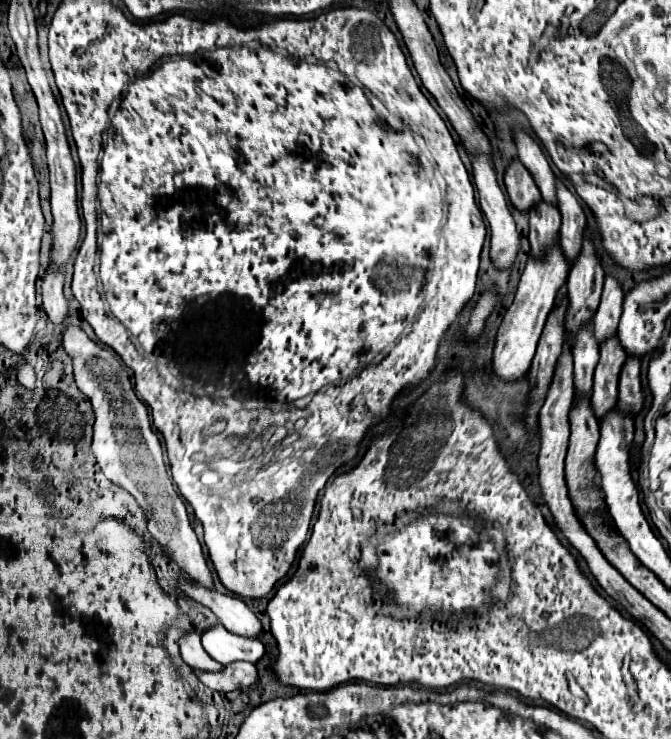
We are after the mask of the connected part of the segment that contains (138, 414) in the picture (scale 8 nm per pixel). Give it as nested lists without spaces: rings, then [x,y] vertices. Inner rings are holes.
[[[64,325],[62,347],[72,359],[74,379],[76,379],[78,389],[86,397],[90,397],[94,413],[96,413],[92,453],[96,455],[96,461],[102,473],[114,485],[128,491],[136,499],[136,503],[142,507],[146,515],[148,531],[160,543],[162,553],[168,559],[172,559],[192,581],[200,583],[202,587],[214,589],[212,571],[204,559],[202,545],[194,529],[190,527],[190,519],[188,519],[184,501],[180,499],[176,487],[172,485],[166,473],[162,447],[160,447],[156,433],[150,427],[148,409],[136,397],[124,365],[116,359],[116,355],[110,353],[110,349],[94,343],[76,325]]]

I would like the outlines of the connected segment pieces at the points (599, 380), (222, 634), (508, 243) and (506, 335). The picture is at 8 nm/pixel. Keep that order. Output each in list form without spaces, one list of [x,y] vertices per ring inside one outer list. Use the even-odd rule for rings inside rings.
[[[612,337],[600,345],[600,363],[594,373],[594,391],[590,397],[590,405],[594,417],[600,421],[604,411],[612,411],[618,401],[618,377],[622,365],[626,361],[626,353],[618,343],[618,337]]]
[[[220,623],[210,627],[202,635],[202,645],[208,651],[208,655],[222,665],[228,665],[234,661],[258,663],[264,657],[264,645],[258,639],[232,635]]]
[[[476,155],[472,159],[472,167],[474,167],[474,181],[476,181],[476,187],[478,187],[478,195],[480,195],[480,209],[482,209],[484,217],[488,219],[488,223],[490,223],[490,259],[492,259],[494,269],[506,271],[516,261],[518,247],[520,247],[520,235],[518,235],[516,223],[510,215],[506,197],[504,197],[504,193],[500,191],[500,187],[496,183],[496,173],[494,173],[492,163],[484,155]]]
[[[554,245],[540,261],[536,261],[532,257],[528,259],[528,265],[520,277],[520,285],[518,285],[514,303],[508,307],[504,321],[500,323],[498,333],[496,333],[492,369],[498,379],[512,383],[514,379],[520,379],[528,373],[530,363],[536,353],[538,339],[544,329],[544,323],[548,319],[548,313],[554,307],[556,293],[564,285],[566,275],[568,275],[568,265],[566,265],[566,259],[558,245]]]

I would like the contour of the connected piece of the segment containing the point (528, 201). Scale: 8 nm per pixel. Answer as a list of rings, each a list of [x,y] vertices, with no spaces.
[[[520,161],[510,163],[510,167],[506,169],[504,183],[506,183],[510,201],[518,211],[530,211],[534,207],[534,203],[542,201],[542,195],[536,187],[532,175]]]

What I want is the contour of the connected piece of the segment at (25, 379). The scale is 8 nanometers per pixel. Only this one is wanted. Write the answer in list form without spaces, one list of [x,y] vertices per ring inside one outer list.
[[[20,365],[18,369],[18,381],[28,387],[28,389],[34,389],[36,387],[36,375],[34,375],[34,369],[30,365]]]

